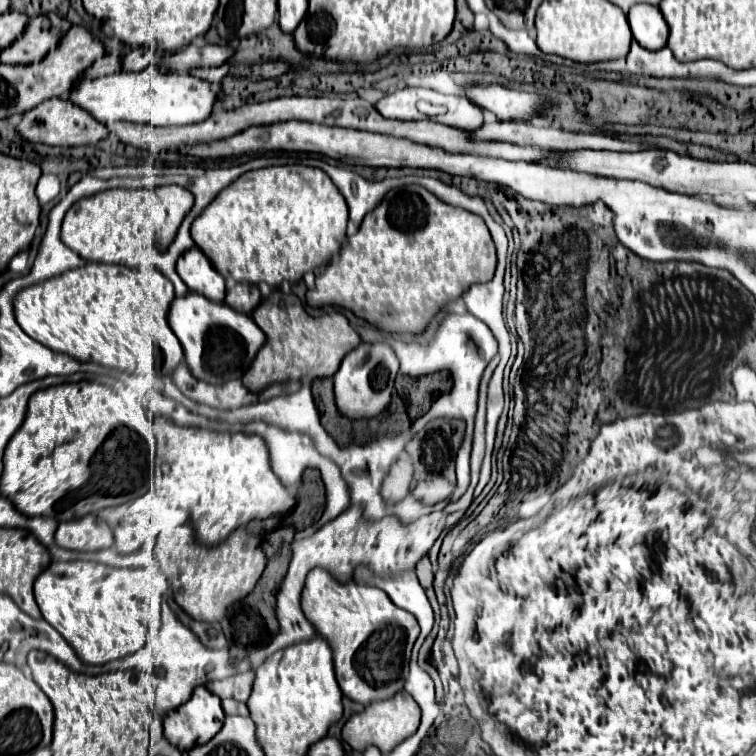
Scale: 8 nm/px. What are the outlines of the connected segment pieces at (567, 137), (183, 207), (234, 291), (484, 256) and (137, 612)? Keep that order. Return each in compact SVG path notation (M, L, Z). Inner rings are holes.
M486 120L480 128L468 130L470 138L482 138L482 140L500 140L500 142L510 142L510 144L520 144L520 146L540 146L544 150L578 150L578 148L590 148L590 150L616 150L616 152L636 152L636 150L648 150L650 146L636 144L636 142L624 142L618 138L612 138L608 134L584 134L584 132L566 132L554 126L536 126L530 122L518 122L518 120Z
M160 186L154 190L104 190L78 200L66 212L62 222L62 242L88 262L108 262L136 268L138 254L146 250L168 250L190 208L192 194L182 186Z
M232 284L226 292L226 302L234 310L240 310L242 314L252 314L252 310L260 304L262 296L258 286L252 284Z
M408 184L408 186L400 186L392 192L388 192L382 200L382 204L364 218L364 222L360 224L358 232L354 236L348 238L346 246L342 248L340 252L340 258L338 258L338 264L330 264L322 276L316 278L316 290L310 290L306 292L306 302L310 306L340 306L340 308L346 308L350 312L354 312L358 318L374 324L376 328L380 330L386 330L386 332L392 332L392 334L422 334L428 326L428 322L438 314L438 310L460 298L472 284L484 284L484 282L490 282L492 280L492 274L494 274L494 268L496 268L496 248L494 248L494 242L488 234L488 228L484 224L484 220L468 210L462 210L462 208L454 208L442 200L438 200L432 192L428 192L426 188L418 186L418 184Z
M52 562L34 582L34 598L42 618L74 648L84 664L106 664L138 652L148 628L148 604L168 590L158 568L110 568L94 562Z

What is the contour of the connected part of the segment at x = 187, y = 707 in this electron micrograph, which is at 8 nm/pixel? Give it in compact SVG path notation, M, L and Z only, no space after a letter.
M198 686L184 706L168 712L164 718L164 738L180 750L190 750L212 740L222 722L224 710L220 698L206 686Z

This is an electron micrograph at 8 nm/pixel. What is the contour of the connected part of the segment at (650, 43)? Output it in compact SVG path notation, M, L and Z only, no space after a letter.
M636 4L628 12L632 36L648 50L660 50L668 42L668 24L658 6Z

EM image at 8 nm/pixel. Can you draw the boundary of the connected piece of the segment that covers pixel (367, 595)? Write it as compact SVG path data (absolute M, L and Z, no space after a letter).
M314 568L310 570L304 590L302 590L302 610L308 622L314 626L314 630L322 638L326 638L326 642L332 648L334 672L336 672L336 680L344 696L348 696L350 700L358 704L372 704L376 700L390 698L402 690L408 678L408 658L420 634L420 626L410 612L392 604L386 592L382 592L380 588L356 584L356 582L340 584L324 568Z

